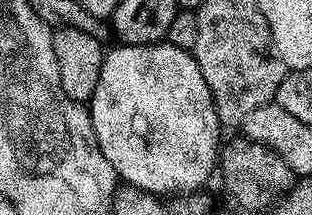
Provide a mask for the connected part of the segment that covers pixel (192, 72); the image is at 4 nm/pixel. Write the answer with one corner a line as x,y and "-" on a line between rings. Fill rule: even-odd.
168,40
156,42
150,46
117,44
114,47
114,50
111,50
111,48
105,50
105,59
99,72
99,84
95,84
93,98
87,103
91,124
95,128
95,140
103,152
103,156
107,156
111,168
115,168
117,177
122,183
133,186
137,190
145,190
148,194
164,196
163,194
173,194
176,190
181,190
182,195
187,195
200,191
204,187
201,185
212,174
214,177
215,167
219,162
219,143
222,141
223,127
220,120
217,119
217,106
213,103
211,88
207,88
207,80
203,80
203,72
199,72
199,64
196,58
193,57
190,51
175,48

